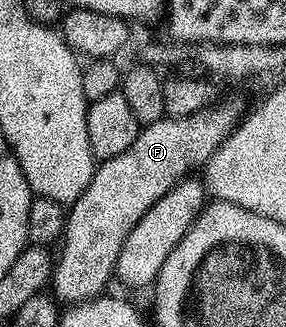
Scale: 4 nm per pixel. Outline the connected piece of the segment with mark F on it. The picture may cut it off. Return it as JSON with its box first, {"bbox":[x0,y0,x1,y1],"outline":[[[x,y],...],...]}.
{"bbox":[51,98,246,303],"outline":[[[224,98],[191,116],[166,116],[155,124],[141,126],[126,151],[94,169],[87,188],[65,215],[65,232],[59,242],[61,255],[56,255],[51,279],[51,294],[58,303],[87,302],[106,293],[105,285],[114,281],[119,252],[123,252],[131,228],[175,184],[200,171],[246,113],[243,99]]]}

